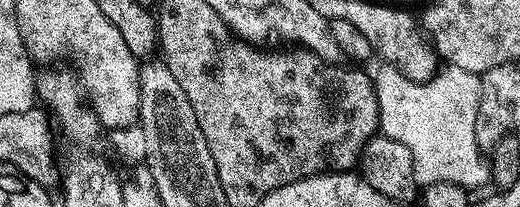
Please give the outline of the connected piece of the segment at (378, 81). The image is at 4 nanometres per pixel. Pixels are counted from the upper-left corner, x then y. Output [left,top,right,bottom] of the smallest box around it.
[373,65,490,189]

